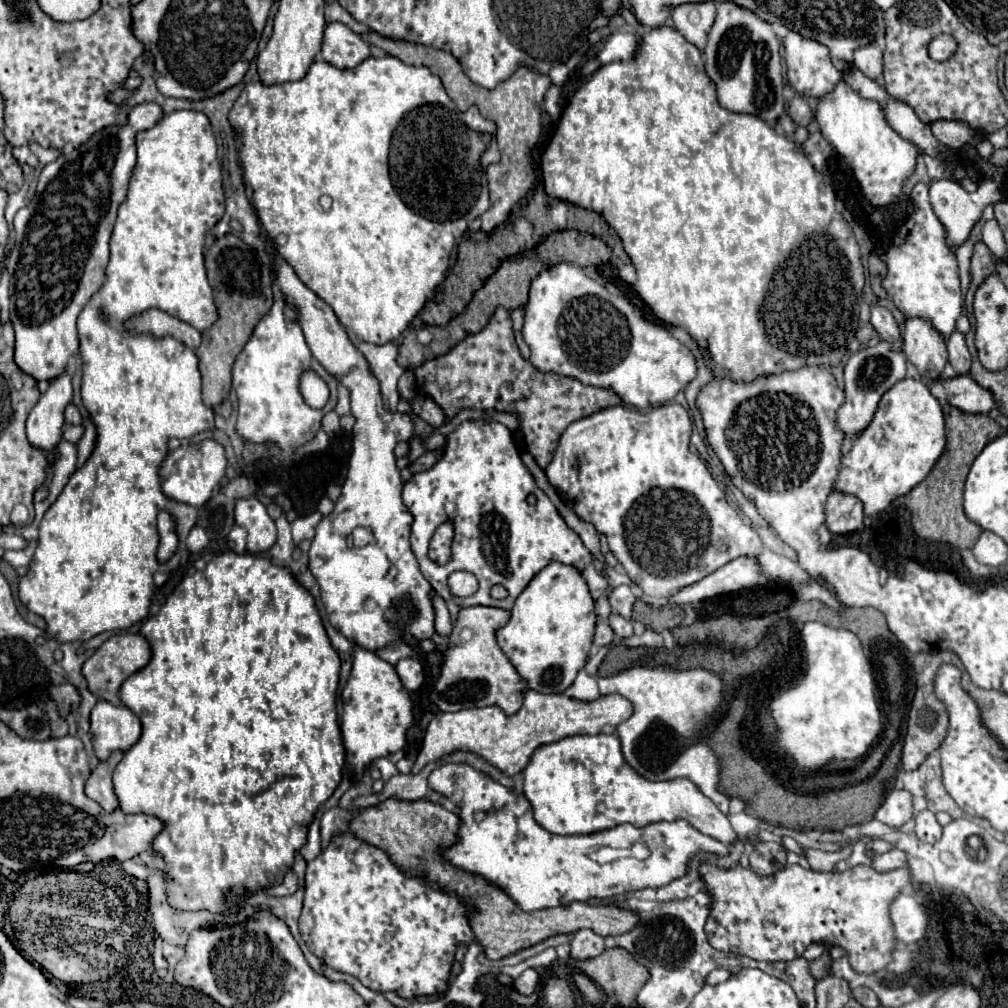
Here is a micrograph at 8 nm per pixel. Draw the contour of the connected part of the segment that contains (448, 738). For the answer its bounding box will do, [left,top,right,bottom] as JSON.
[410,690,632,776]

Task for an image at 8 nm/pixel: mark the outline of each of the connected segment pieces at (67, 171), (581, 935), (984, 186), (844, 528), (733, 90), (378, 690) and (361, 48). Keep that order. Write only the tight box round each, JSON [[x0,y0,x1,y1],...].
[[8,104,162,380],[570,930,604,960],[930,178,1002,250],[824,492,864,534],[704,2,784,122],[342,644,412,782],[320,22,372,70]]

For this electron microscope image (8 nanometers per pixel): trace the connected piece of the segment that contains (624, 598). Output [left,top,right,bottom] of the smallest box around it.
[608,586,636,620]

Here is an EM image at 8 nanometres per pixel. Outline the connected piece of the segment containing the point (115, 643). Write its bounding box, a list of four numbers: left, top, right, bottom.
[82,632,152,704]

